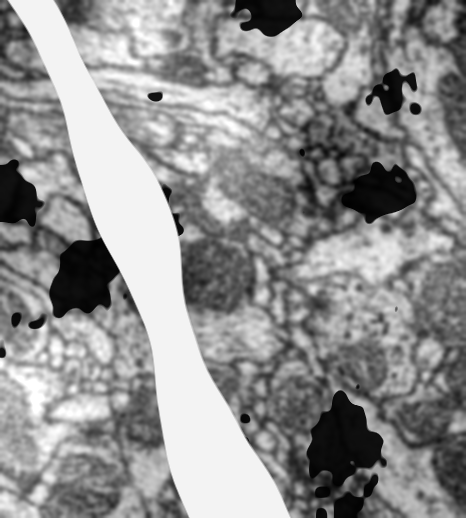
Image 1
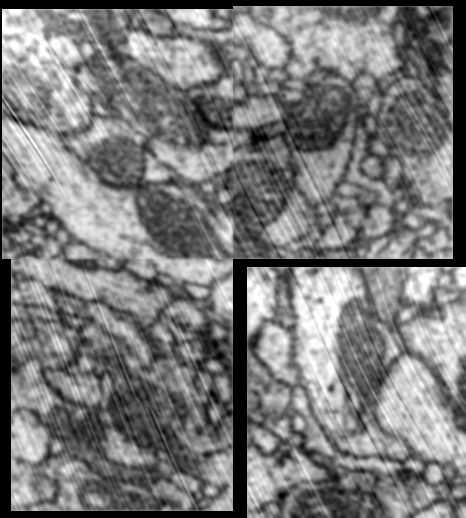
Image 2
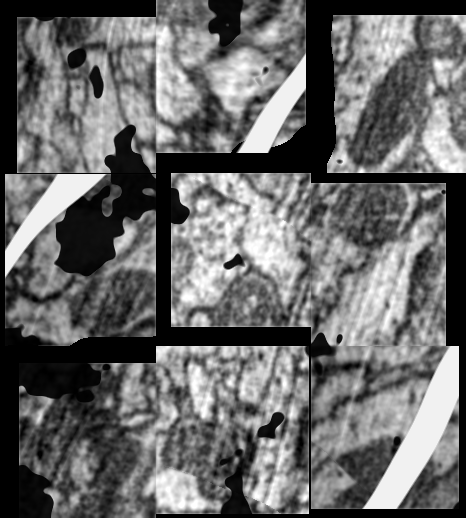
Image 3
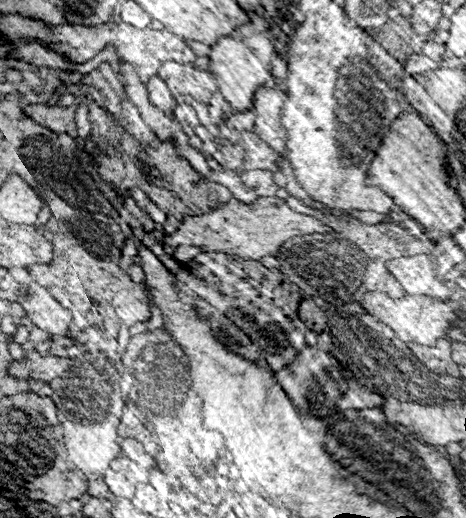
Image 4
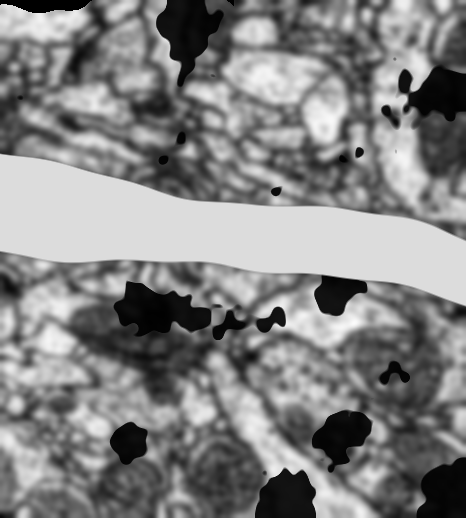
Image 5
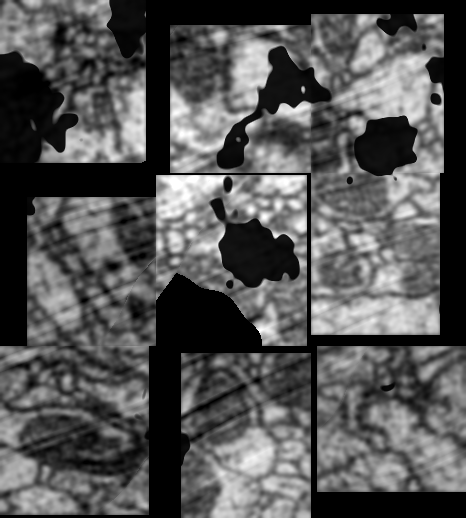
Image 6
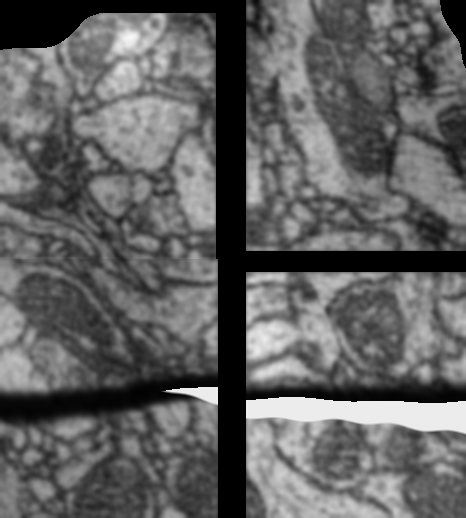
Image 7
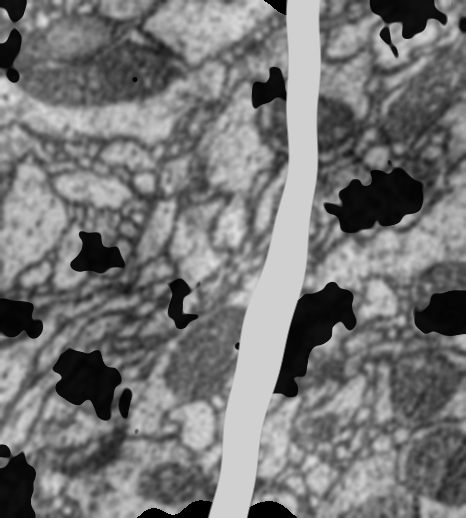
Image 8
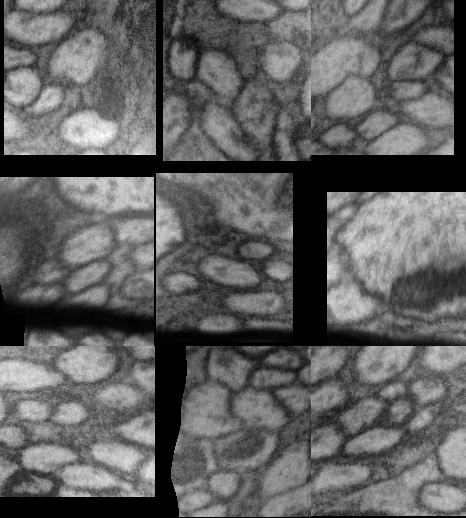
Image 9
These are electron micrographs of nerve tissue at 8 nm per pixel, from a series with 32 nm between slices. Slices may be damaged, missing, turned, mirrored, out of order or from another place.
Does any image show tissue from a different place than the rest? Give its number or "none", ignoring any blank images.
9

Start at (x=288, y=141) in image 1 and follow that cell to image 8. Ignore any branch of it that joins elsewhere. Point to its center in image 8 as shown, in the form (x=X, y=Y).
(x=128, y=229)

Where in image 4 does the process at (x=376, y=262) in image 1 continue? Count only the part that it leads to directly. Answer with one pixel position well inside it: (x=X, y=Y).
(x=247, y=232)

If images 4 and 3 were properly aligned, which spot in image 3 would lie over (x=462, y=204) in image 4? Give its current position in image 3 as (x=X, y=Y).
(x=59, y=290)

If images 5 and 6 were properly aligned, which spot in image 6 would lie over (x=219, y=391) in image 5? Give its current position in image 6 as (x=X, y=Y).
(x=399, y=446)

